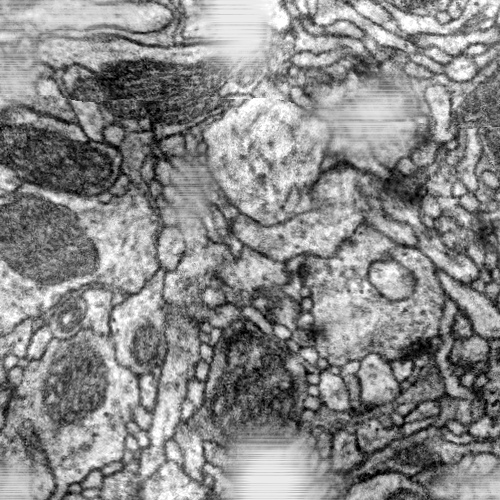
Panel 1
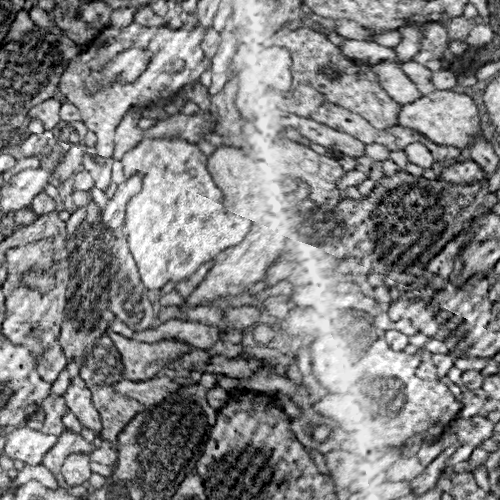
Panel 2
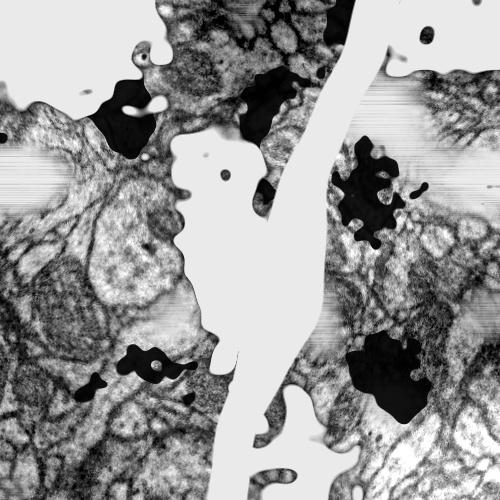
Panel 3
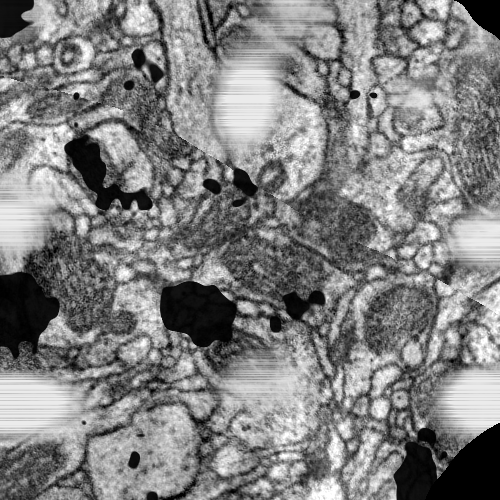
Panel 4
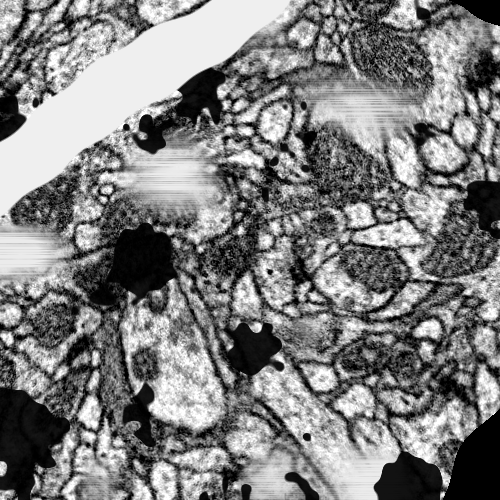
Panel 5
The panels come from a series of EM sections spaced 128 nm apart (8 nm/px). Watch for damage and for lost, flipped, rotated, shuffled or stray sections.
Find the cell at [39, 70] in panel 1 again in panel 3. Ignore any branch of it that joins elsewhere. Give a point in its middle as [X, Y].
[49, 432]

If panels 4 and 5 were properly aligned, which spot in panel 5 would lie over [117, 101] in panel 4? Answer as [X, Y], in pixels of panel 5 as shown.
[328, 324]

